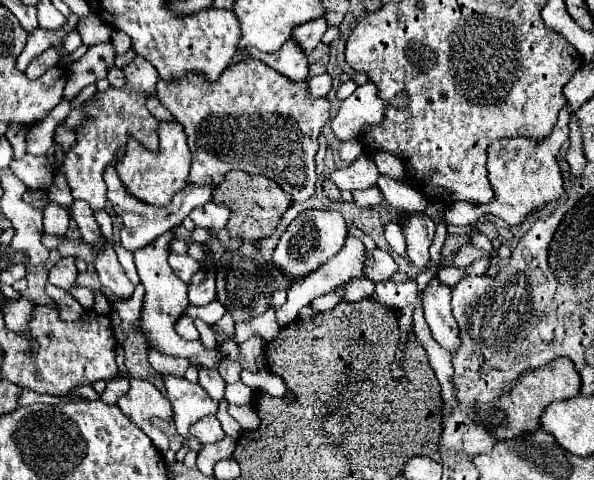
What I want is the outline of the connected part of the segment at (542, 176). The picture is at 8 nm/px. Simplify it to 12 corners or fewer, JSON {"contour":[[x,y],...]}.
{"contour":[[563,106],[549,138],[491,144],[495,198],[455,202],[445,223],[469,226],[491,213],[509,226],[559,200],[555,156],[569,138]]}

